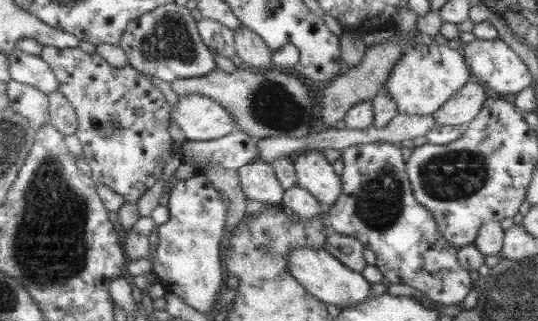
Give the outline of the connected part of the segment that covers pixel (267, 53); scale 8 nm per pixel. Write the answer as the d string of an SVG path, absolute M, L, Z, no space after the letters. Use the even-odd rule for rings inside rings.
M244 25L236 27L235 34L237 56L242 59L244 67L256 71L274 68L273 51L259 34Z

